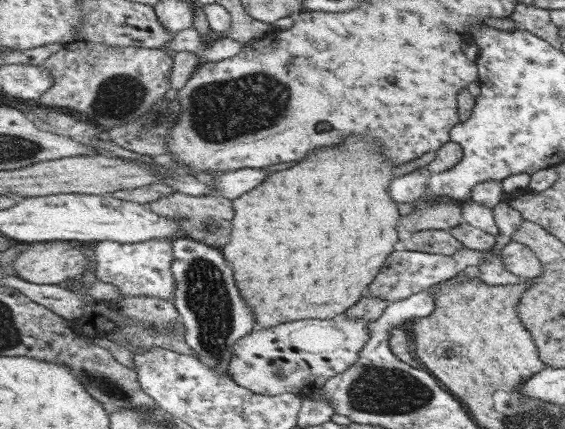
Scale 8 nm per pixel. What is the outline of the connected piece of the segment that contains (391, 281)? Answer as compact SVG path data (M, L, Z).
M463 247L452 255L429 254L418 251L398 250L386 260L386 264L379 270L375 281L368 286L367 296L381 298L386 302L394 302L408 298L410 294L418 293L440 282L451 280L453 276L462 273L468 266L478 266L480 262L488 260L495 250L491 252L472 251Z

